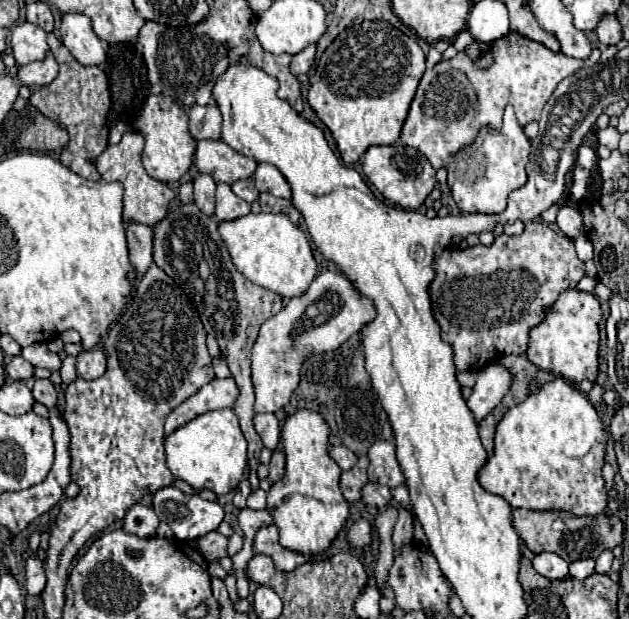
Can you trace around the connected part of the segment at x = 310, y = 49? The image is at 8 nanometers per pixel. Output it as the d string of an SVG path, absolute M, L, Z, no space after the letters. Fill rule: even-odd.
M307 45L303 51L299 51L297 55L293 55L293 61L291 61L291 71L297 75L297 73L307 73L311 69L315 61L315 45Z

